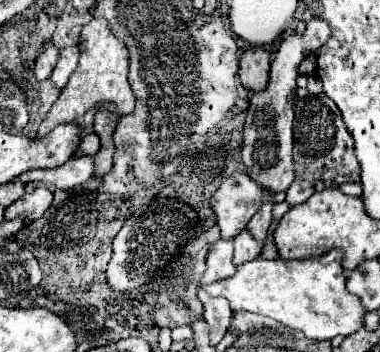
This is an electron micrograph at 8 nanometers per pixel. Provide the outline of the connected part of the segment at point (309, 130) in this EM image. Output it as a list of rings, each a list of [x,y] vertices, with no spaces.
[[[307,95],[295,101],[293,139],[295,179],[293,185],[287,189],[287,203],[291,207],[307,201],[309,195],[327,187],[341,187],[343,183],[359,181],[359,165],[353,153],[353,137],[347,133],[339,107],[327,95]]]

